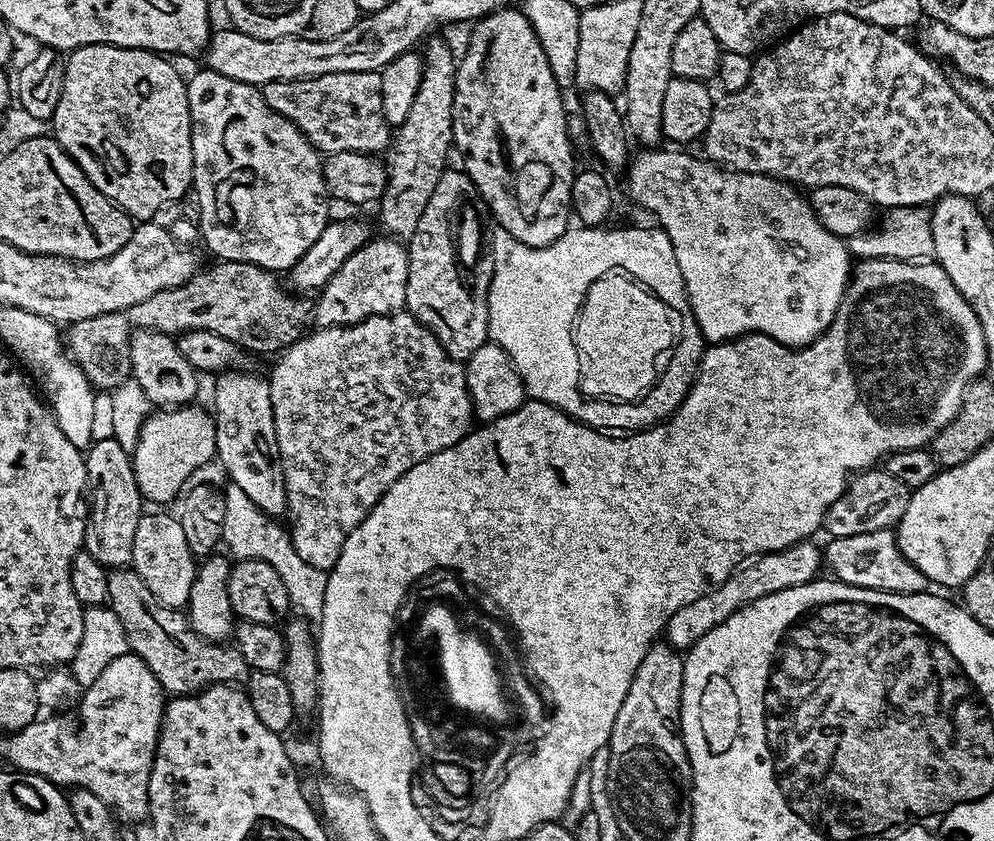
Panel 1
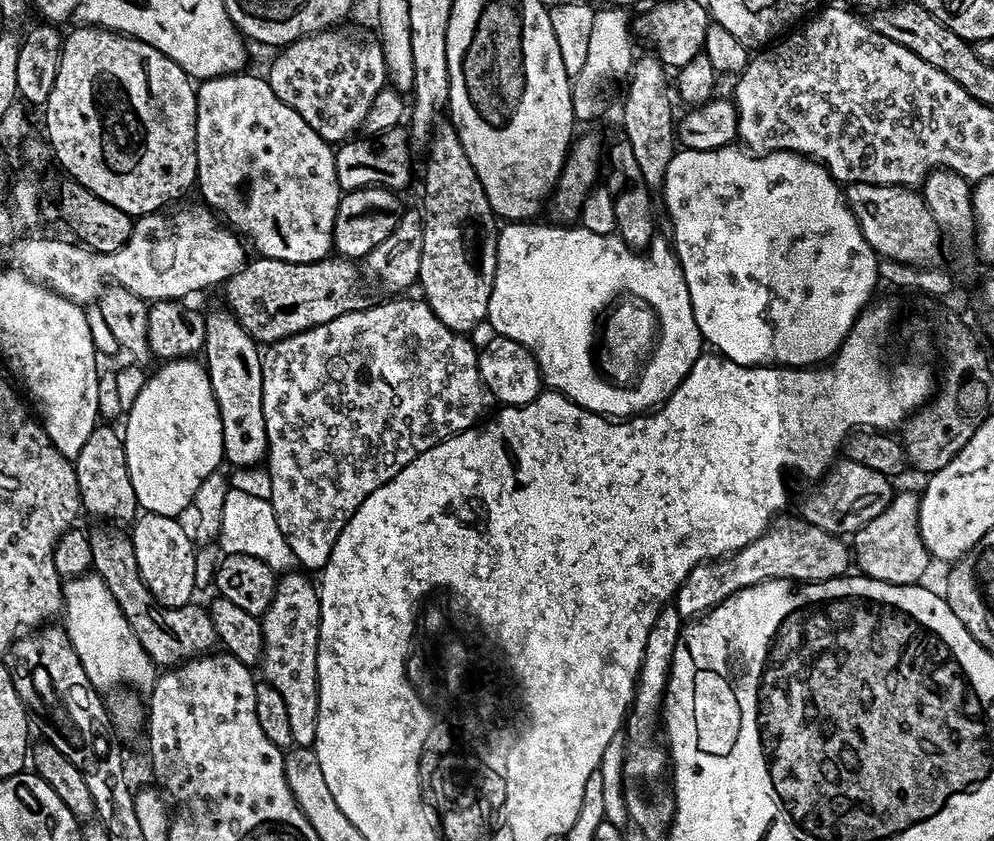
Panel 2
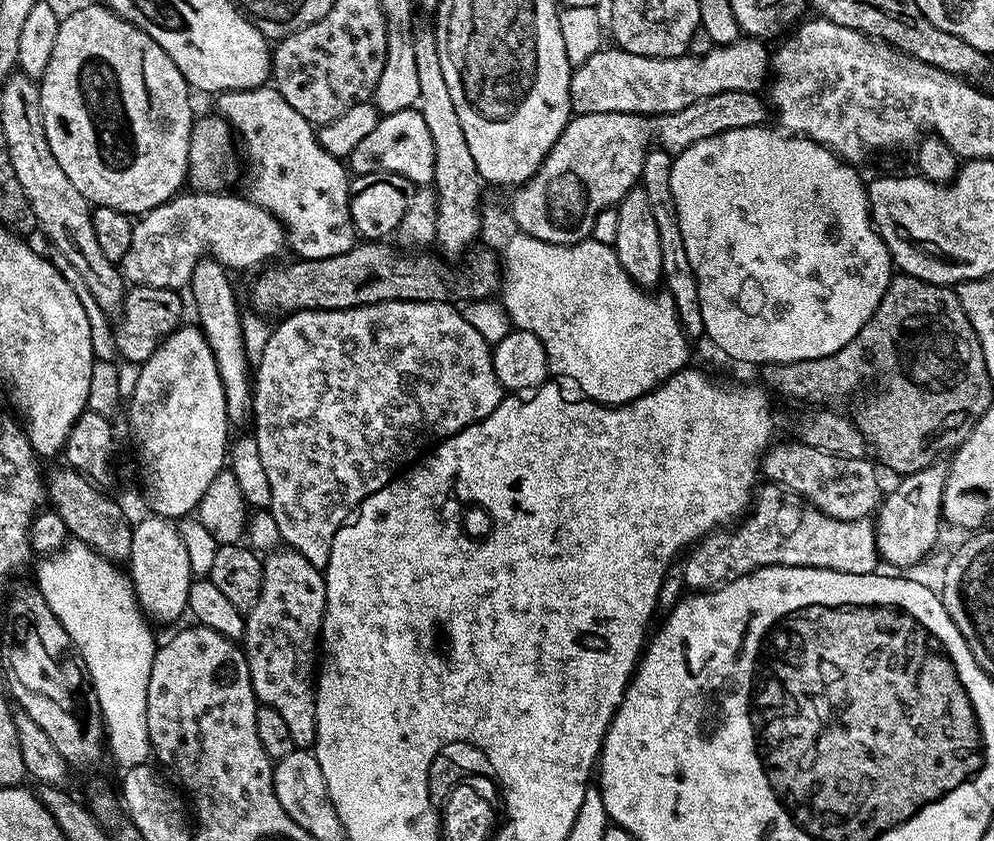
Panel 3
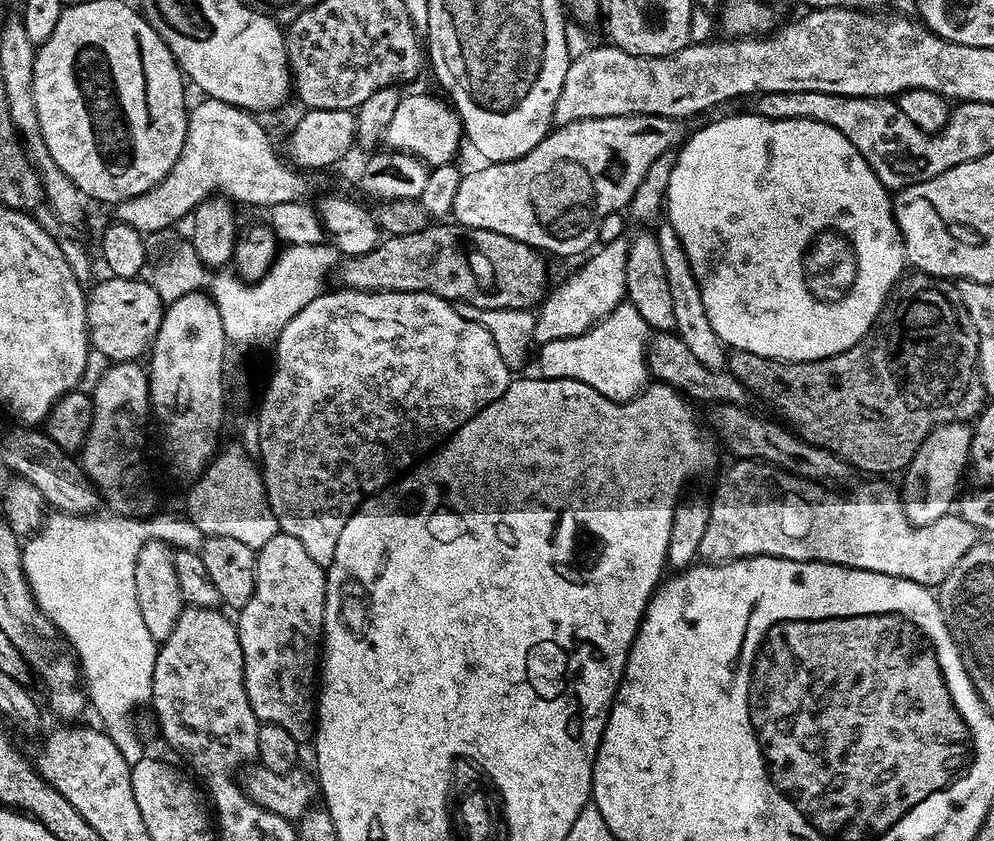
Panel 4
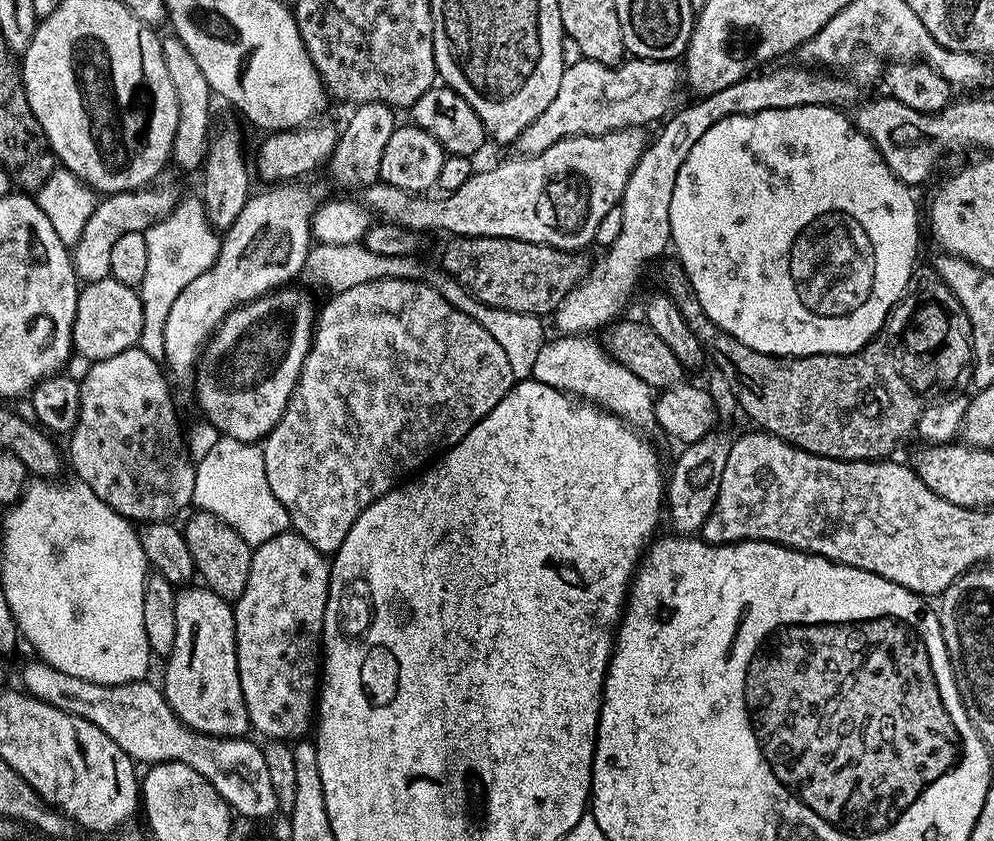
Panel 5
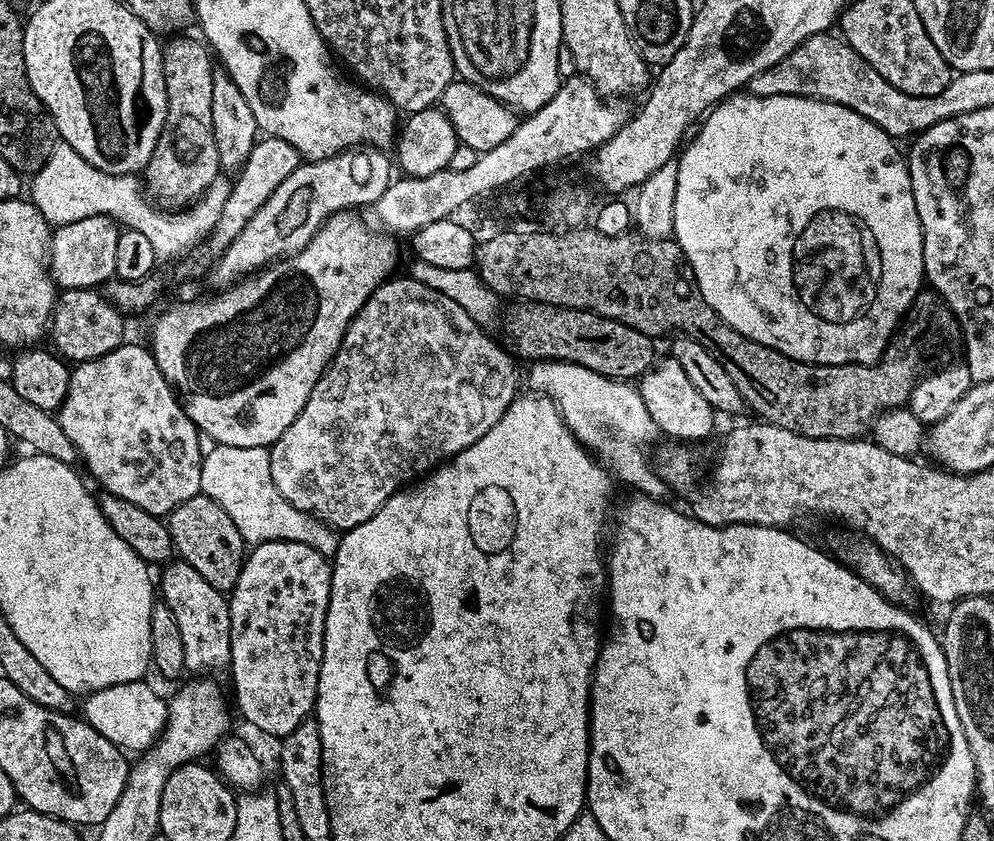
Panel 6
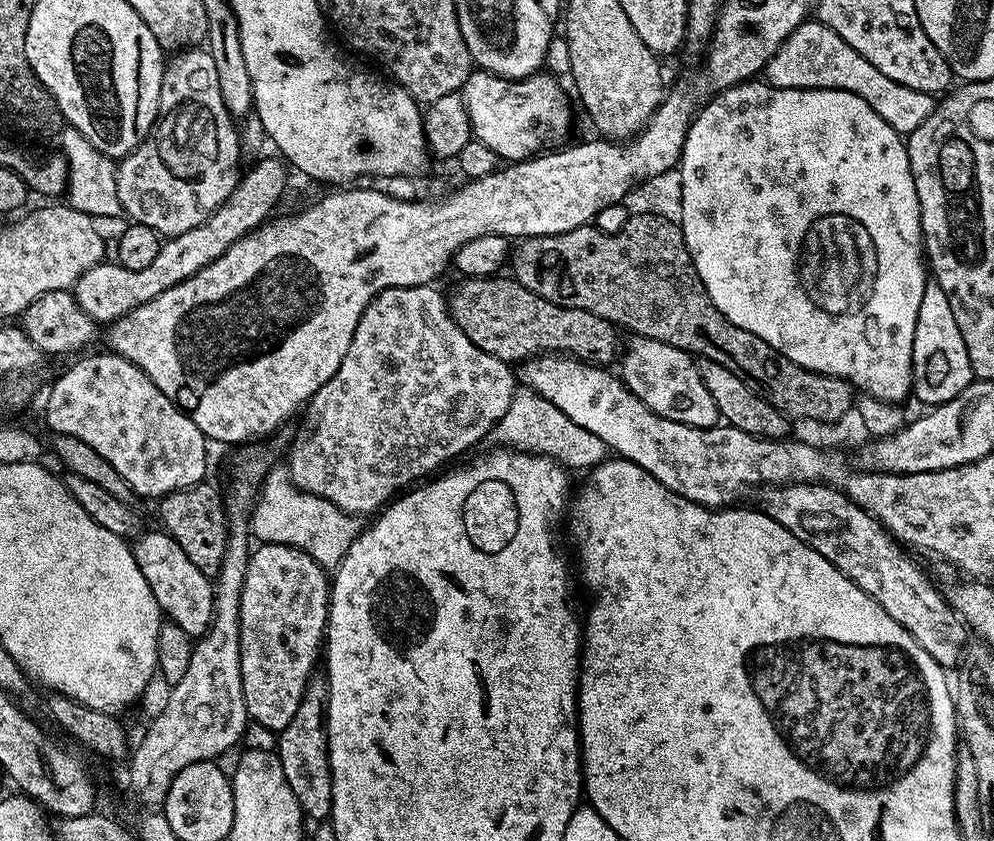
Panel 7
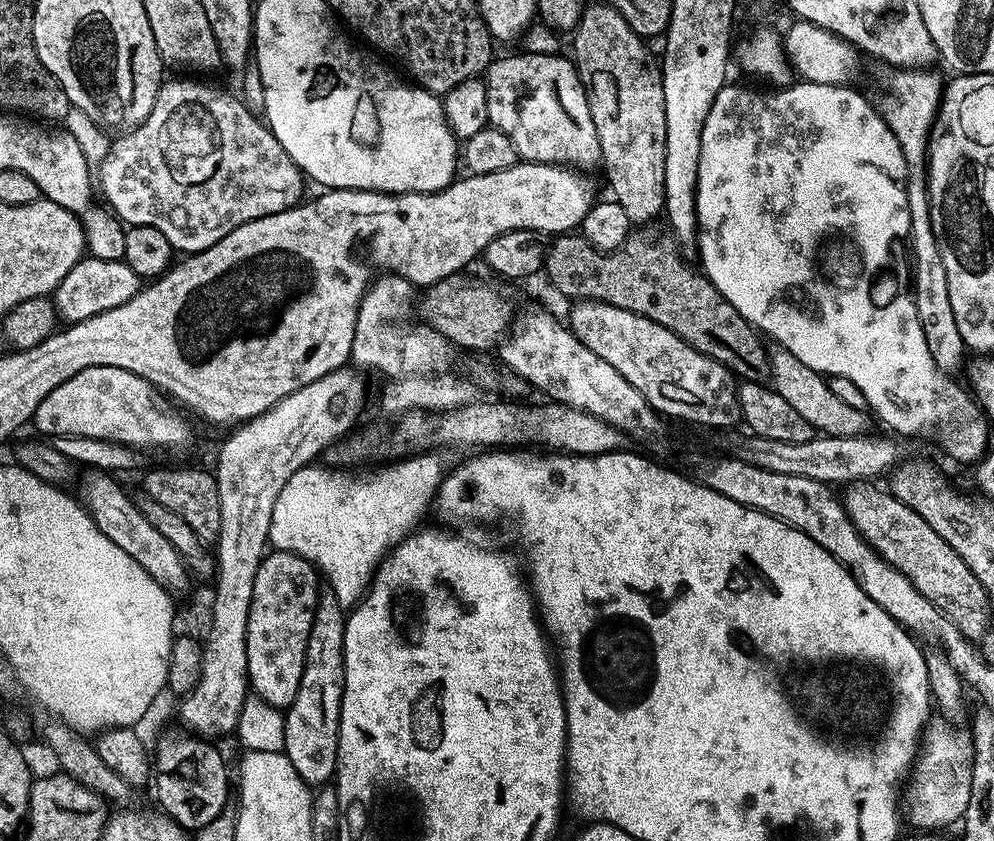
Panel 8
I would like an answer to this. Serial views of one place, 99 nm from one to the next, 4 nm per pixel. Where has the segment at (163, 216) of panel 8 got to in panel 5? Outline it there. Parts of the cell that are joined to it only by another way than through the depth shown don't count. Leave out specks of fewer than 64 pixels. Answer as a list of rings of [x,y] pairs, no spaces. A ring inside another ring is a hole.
[[[165,35],[160,45],[162,58],[166,62],[166,74],[170,74],[170,82],[174,82],[174,94],[178,98],[178,130],[174,130],[172,160],[180,168],[199,169],[206,159],[206,141],[210,136],[208,103],[214,100],[214,93],[206,82],[206,74],[202,74],[198,62],[194,62],[194,54],[186,50],[186,46],[176,35]]]

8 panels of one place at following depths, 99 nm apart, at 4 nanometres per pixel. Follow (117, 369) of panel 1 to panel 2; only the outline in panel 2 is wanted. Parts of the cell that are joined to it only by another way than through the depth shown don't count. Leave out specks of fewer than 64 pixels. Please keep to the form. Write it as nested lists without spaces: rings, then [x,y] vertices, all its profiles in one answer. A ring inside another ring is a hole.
[[[260,256],[249,259],[223,285],[223,303],[240,325],[251,334],[257,345],[267,346],[287,336],[322,326],[347,312],[357,312],[369,307],[368,292],[360,281],[362,272],[353,261],[343,258],[325,258],[314,262],[282,262],[274,258]]]

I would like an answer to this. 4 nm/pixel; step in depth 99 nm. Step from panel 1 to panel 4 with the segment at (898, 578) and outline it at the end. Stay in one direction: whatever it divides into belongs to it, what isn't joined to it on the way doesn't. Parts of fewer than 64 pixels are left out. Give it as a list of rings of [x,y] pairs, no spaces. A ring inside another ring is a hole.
[[[962,420],[940,424],[924,439],[922,446],[918,446],[914,458],[902,473],[904,513],[912,524],[933,524],[953,511],[958,500],[956,487],[960,484],[960,475],[970,464],[972,430],[973,425]]]

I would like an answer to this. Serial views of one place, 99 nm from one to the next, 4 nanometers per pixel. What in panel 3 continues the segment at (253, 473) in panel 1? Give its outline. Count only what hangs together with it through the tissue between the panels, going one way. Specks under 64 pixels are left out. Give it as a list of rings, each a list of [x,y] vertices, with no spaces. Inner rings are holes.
[[[205,258],[198,261],[192,271],[190,293],[196,307],[196,320],[206,342],[218,362],[218,374],[222,378],[222,390],[226,394],[226,414],[229,425],[248,424],[252,419],[252,386],[250,361],[243,346],[242,310],[236,306],[236,292],[232,289],[229,269],[216,260]]]

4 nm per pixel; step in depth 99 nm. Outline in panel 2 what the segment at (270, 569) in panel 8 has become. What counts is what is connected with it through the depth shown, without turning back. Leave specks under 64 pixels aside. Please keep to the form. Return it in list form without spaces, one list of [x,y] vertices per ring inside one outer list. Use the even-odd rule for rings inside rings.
[[[300,570],[285,571],[277,579],[274,598],[260,621],[264,653],[263,679],[286,701],[293,745],[313,747],[318,730],[318,638],[320,637],[320,593]]]

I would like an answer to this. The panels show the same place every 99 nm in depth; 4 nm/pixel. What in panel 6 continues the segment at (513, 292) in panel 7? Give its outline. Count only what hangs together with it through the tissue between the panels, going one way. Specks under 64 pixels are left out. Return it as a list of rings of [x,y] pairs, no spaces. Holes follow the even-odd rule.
[[[516,302],[508,317],[503,317],[507,343],[521,361],[561,360],[563,364],[581,364],[612,380],[635,381],[657,363],[653,337],[642,334],[614,318],[590,310],[559,308],[553,304]]]

